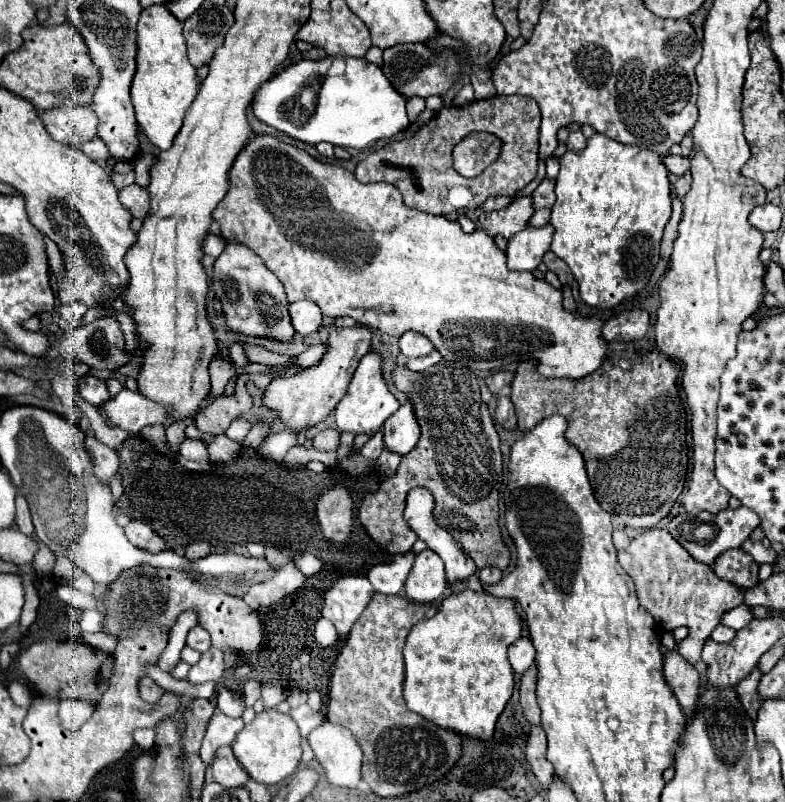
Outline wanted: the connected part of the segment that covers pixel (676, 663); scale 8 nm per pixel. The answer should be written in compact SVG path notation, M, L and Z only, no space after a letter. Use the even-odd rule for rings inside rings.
M671 650L669 654L665 654L663 674L669 686L675 690L675 696L683 706L685 716L691 718L699 702L699 688L701 688L699 672L691 664L687 664L681 656L677 656L675 650Z

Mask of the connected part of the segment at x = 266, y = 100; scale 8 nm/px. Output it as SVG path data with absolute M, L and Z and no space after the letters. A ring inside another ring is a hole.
M327 56L323 60L311 62L301 60L291 64L271 80L267 80L255 94L253 110L259 120L265 124L289 134L295 140L307 144L331 142L343 148L365 148L377 140L391 140L395 134L409 126L407 118L407 98L401 96L393 84L385 78L381 66L367 62L365 58L343 58L343 56Z

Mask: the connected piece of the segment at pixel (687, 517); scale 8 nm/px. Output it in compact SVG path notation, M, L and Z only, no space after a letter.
M739 506L737 510L721 510L717 514L711 514L711 512L699 512L697 516L693 514L687 514L687 512L681 512L677 516L673 516L667 524L667 532L693 556L697 558L699 562L703 564L713 564L713 560L717 558L717 554L725 552L725 550L733 550L733 548L739 548L743 544L743 540L749 538L749 534L759 526L759 516L745 508L745 506Z

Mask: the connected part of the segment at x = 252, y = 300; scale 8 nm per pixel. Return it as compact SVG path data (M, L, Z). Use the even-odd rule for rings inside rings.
M227 242L213 268L213 290L223 306L225 322L229 328L243 334L277 340L291 340L295 334L289 318L289 302L281 282L265 268L263 260L251 248L245 248L245 244Z

